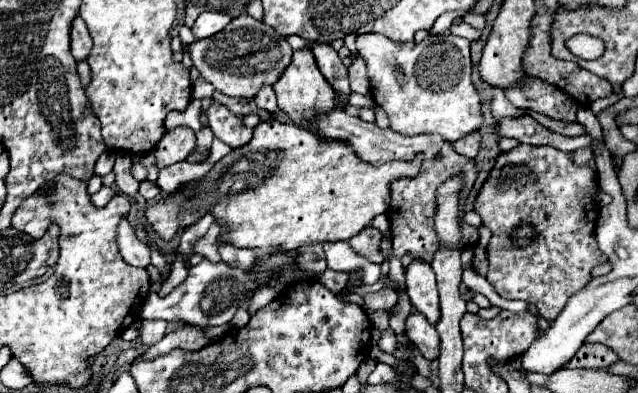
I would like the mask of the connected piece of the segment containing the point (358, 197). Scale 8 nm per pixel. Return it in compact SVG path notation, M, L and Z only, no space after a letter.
M272 118L254 128L250 150L248 144L232 150L228 156L218 160L204 178L188 182L184 190L176 190L168 198L150 206L146 218L164 240L170 240L178 228L182 230L188 224L194 224L198 216L212 212L216 222L222 226L222 238L226 242L238 248L260 248L264 254L278 248L296 250L298 246L312 242L348 240L364 230L374 216L388 212L390 184L400 176L416 176L420 164L422 160L416 156L416 160L410 162L392 160L372 166L358 158L358 154L352 152L352 146L342 140L328 140L312 130L304 130L302 126Z

